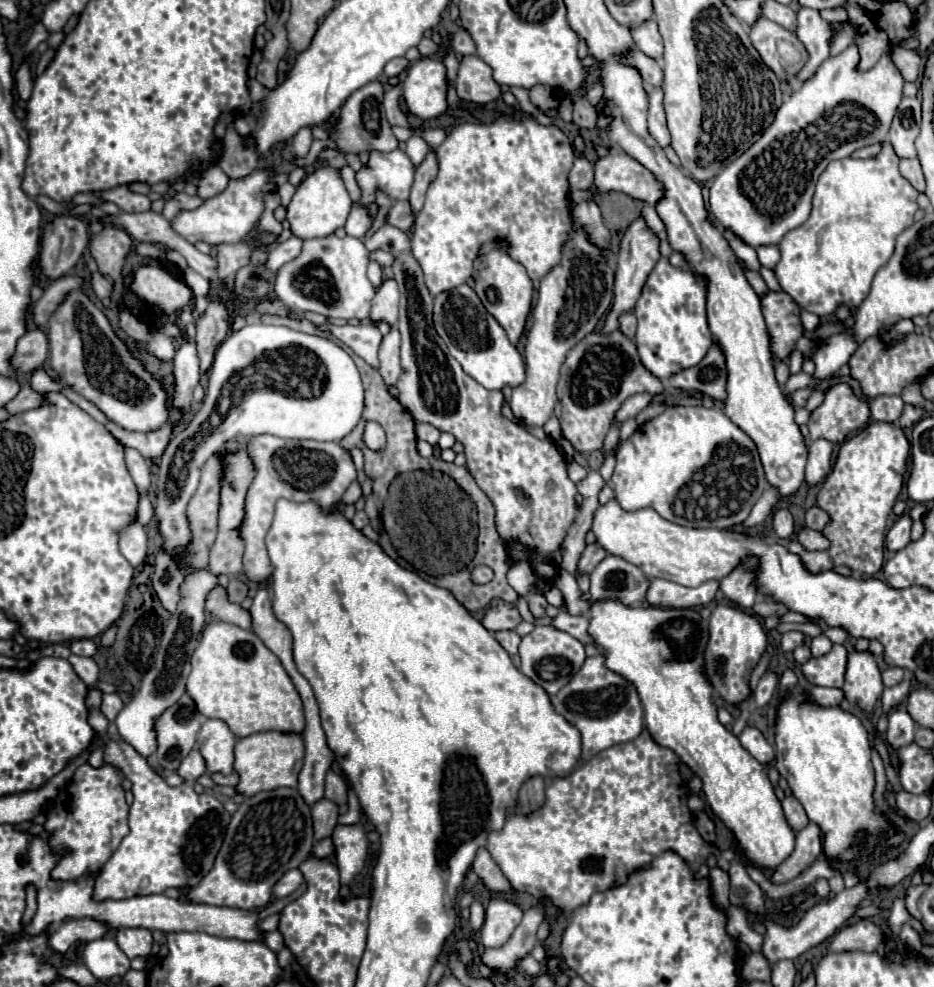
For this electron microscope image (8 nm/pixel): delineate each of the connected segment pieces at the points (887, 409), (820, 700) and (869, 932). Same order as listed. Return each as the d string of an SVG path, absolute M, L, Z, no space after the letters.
M880 395L876 399L872 399L870 403L870 413L874 421L890 421L896 423L900 413L902 413L904 401L896 395Z
M812 687L808 689L808 695L812 697L812 701L824 707L836 707L844 701L844 691L838 687Z
M858 919L856 923L840 929L830 941L830 951L874 951L880 941L880 927L868 919Z

